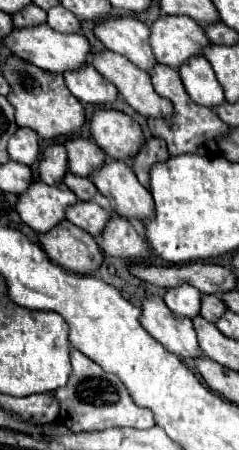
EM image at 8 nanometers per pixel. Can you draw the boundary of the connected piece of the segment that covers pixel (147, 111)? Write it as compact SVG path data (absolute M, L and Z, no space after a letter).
M102 50L94 54L92 66L110 80L124 100L142 116L170 116L170 100L158 96L152 88L150 74L126 60L122 54Z

